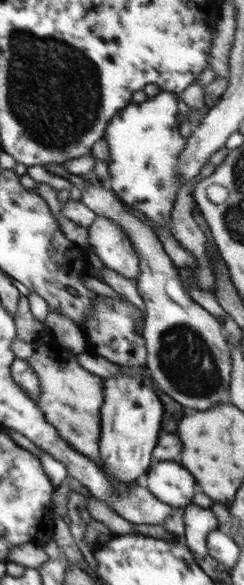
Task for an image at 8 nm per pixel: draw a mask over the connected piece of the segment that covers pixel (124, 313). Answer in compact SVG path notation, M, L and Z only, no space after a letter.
M96 295L91 308L91 317L84 322L88 336L85 341L89 351L97 356L103 356L110 362L120 366L140 367L147 361L147 348L144 338L138 334L136 325L141 320L143 312L127 299L114 299L104 295Z

